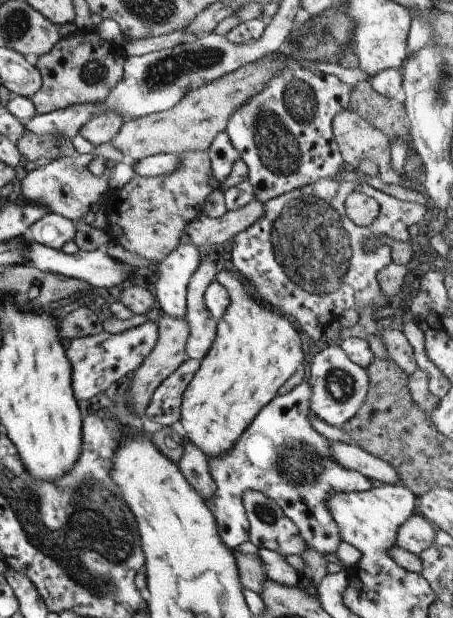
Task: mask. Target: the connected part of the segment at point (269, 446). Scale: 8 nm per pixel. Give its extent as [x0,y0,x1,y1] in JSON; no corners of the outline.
[205,381,375,586]

